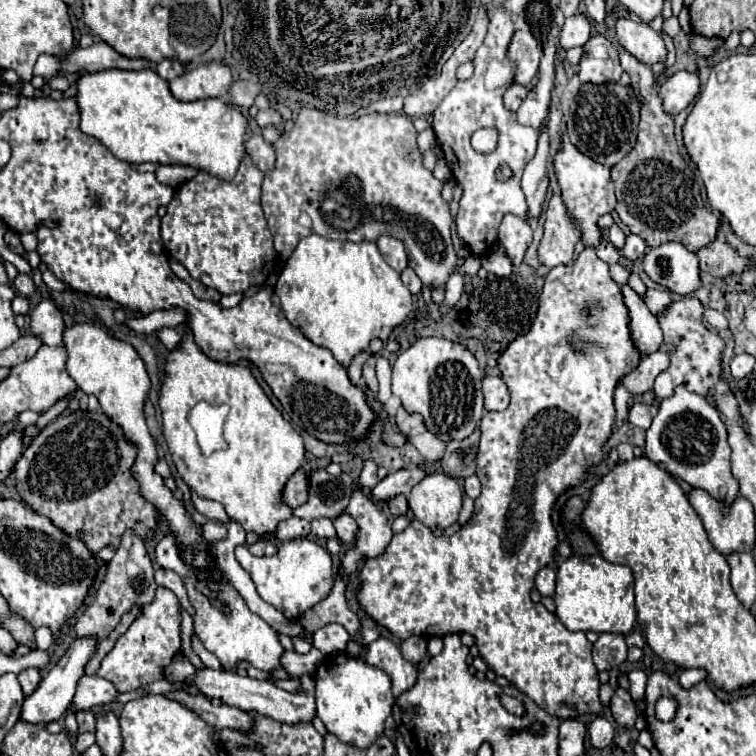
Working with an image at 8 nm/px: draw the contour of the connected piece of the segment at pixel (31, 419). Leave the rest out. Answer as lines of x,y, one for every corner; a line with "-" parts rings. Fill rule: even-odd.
26,410
23,411
19,416
18,416
18,423
16,423
14,425
14,427
12,428
12,430
25,430
29,425
34,424
38,418
40,417
40,415
38,415
37,413
30,411
30,410

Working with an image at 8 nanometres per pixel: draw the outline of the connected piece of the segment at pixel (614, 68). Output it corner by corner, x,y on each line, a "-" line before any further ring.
594,35
584,45
584,55
578,63
578,77
582,83
610,83
620,81
622,69
616,47
604,37

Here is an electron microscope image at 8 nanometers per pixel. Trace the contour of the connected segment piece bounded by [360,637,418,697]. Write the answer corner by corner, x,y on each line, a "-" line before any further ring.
384,637
376,639
374,643
368,645
366,655
360,659
366,661
368,665
380,667
390,675
394,697
400,697
404,691
416,685
416,679
418,679
416,665
402,657
400,647
392,639
384,639

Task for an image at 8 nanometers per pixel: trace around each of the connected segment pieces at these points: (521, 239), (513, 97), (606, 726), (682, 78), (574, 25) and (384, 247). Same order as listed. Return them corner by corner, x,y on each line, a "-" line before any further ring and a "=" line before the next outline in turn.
506,215
500,225
500,243
506,251
506,257
518,267
524,261
526,249
532,243
532,229
526,221
514,215
=
514,83
512,87
508,87
508,91
506,91
506,95
504,95
504,105
506,105
510,111
518,111
518,107
520,107
520,103
526,99
526,95
528,95
528,87
=
596,717
590,723
588,731
590,731
590,743
598,749
604,749
614,741
614,727
606,717
=
678,71
668,81
664,81
658,87
658,95
664,101
664,109
670,115
678,115
682,109
686,109
694,99
700,95
702,83
696,73
=
586,15
568,17
560,31
560,47
572,49
582,47
590,39
590,21
=
382,235
382,237
378,237
376,245
378,245
382,257
386,259
386,263
392,269
396,269
398,273
402,273
406,269
406,251
404,251
402,241
398,241
398,239
390,237
390,235

